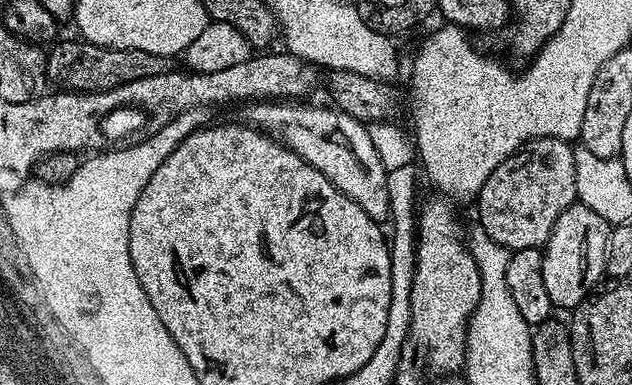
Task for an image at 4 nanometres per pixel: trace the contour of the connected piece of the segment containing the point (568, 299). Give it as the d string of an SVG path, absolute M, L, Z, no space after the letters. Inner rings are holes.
M575 202L559 218L549 235L549 243L543 251L543 282L547 285L547 294L551 298L554 309L572 310L578 308L594 291L597 279L600 281L607 272L609 259L609 237L611 225L595 210Z

